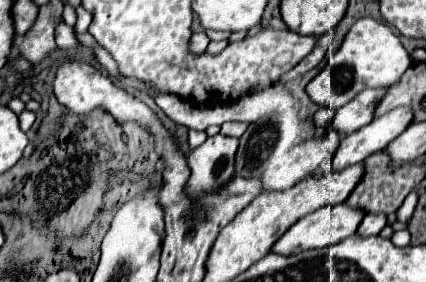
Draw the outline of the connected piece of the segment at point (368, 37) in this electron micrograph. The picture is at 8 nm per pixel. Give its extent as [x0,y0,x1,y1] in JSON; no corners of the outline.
[306,17,410,111]

